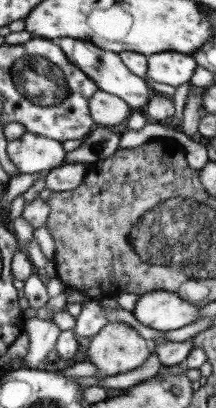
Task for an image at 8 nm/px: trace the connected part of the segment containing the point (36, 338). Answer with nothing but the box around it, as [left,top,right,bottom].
[22,318,60,370]

